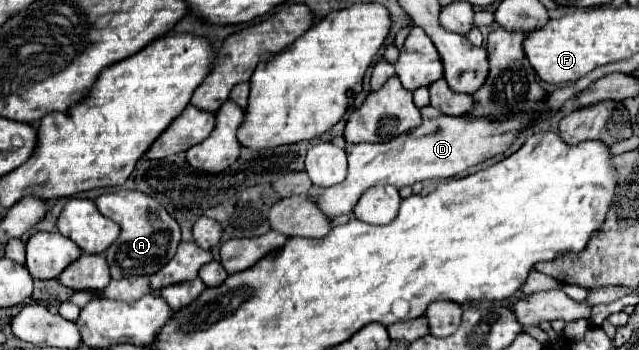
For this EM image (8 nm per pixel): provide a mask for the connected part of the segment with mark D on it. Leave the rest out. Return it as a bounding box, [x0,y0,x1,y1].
[313,106,523,216]

